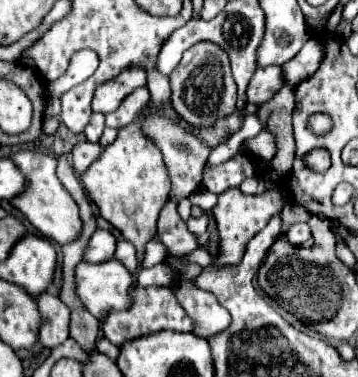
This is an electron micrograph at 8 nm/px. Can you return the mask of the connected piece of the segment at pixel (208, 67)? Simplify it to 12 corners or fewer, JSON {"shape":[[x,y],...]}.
{"shape":[[214,42],[170,74],[174,110],[210,126],[236,108],[230,60]]}

